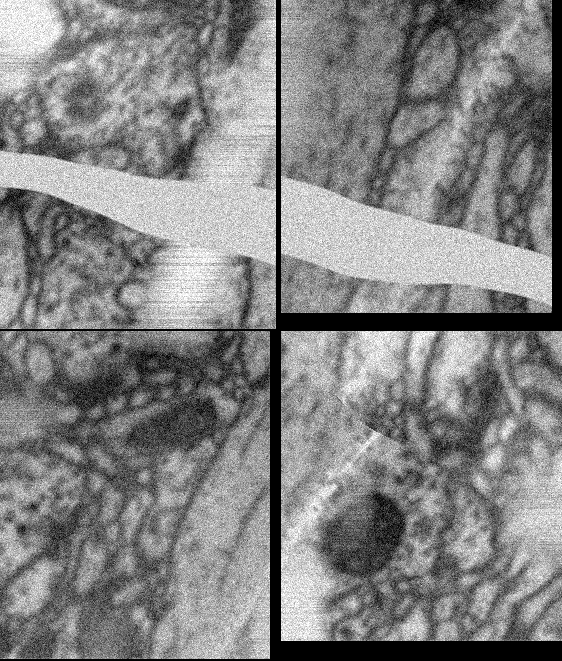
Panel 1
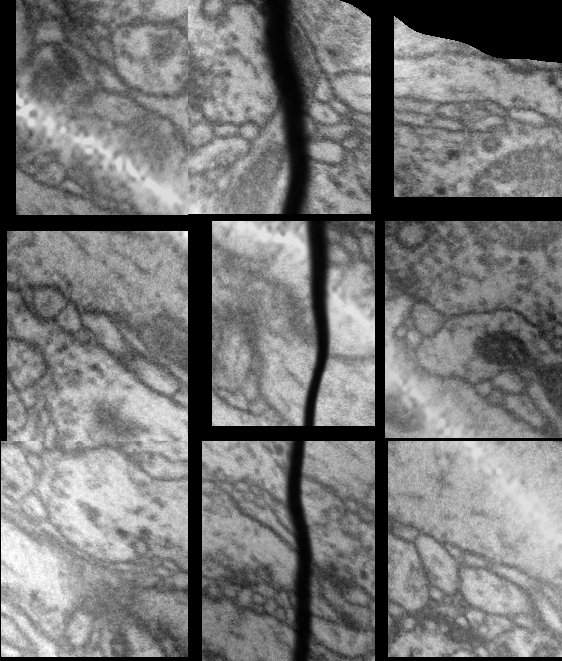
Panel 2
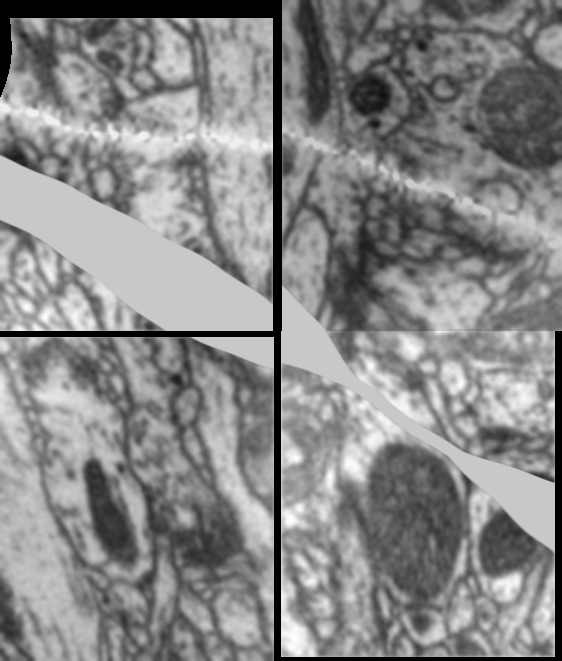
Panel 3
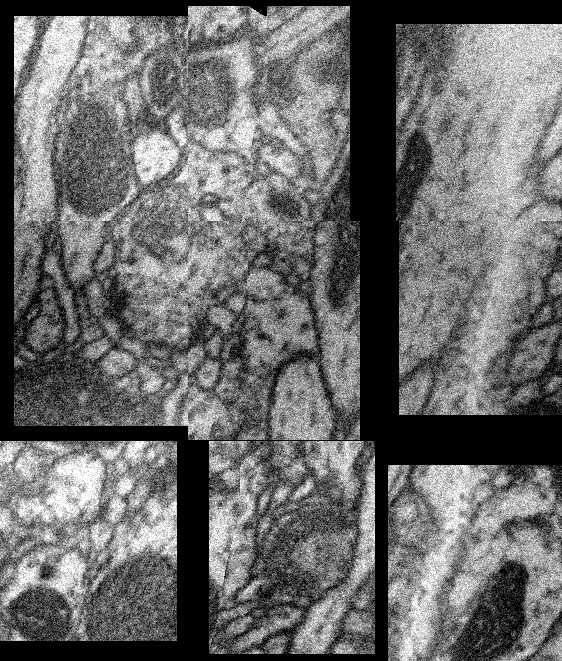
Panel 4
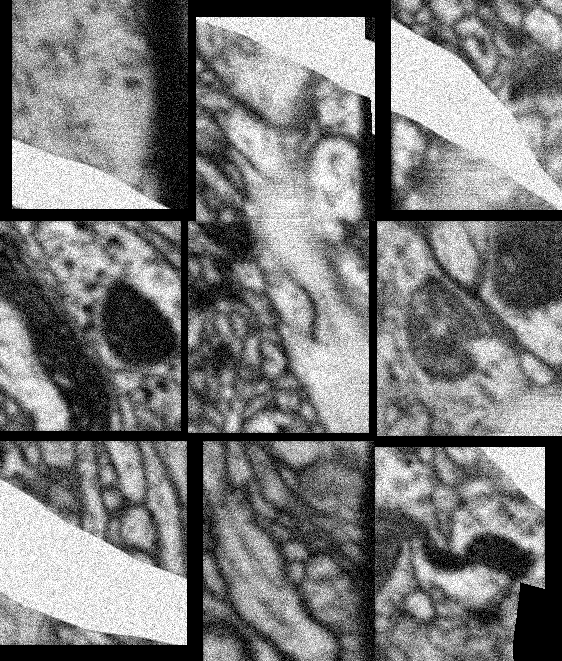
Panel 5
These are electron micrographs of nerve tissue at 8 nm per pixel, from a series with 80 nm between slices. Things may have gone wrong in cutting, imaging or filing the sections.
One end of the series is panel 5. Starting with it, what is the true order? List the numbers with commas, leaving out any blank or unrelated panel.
5, 4, 3, 2, 1

